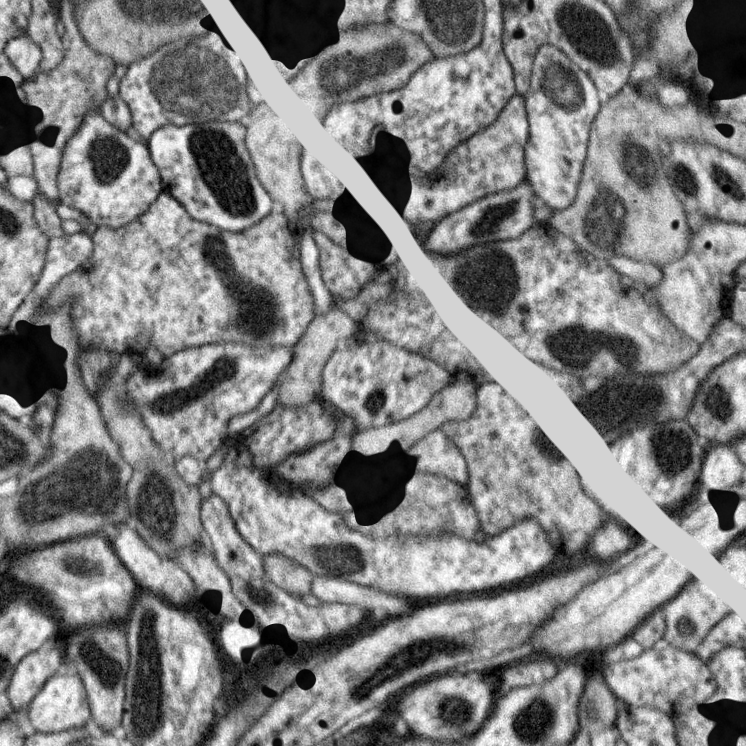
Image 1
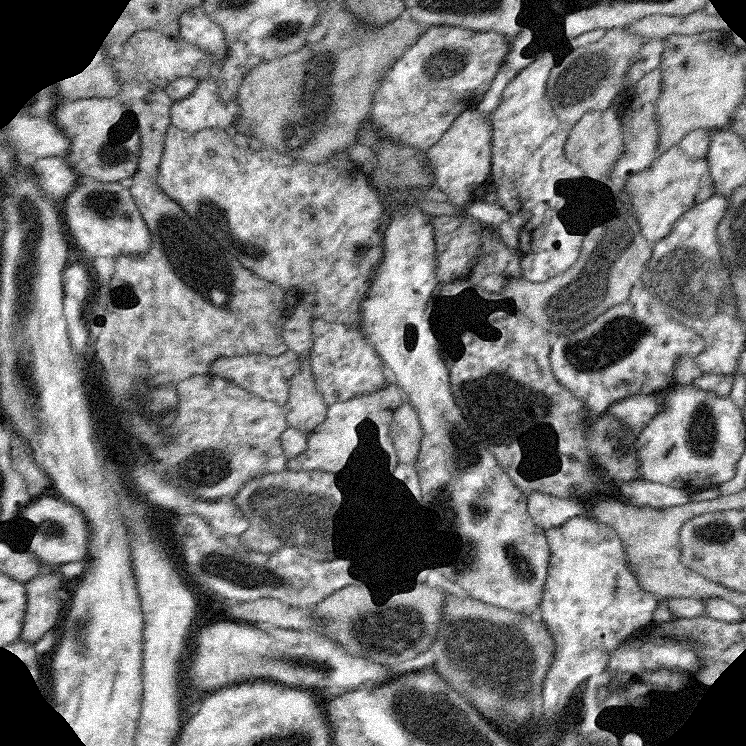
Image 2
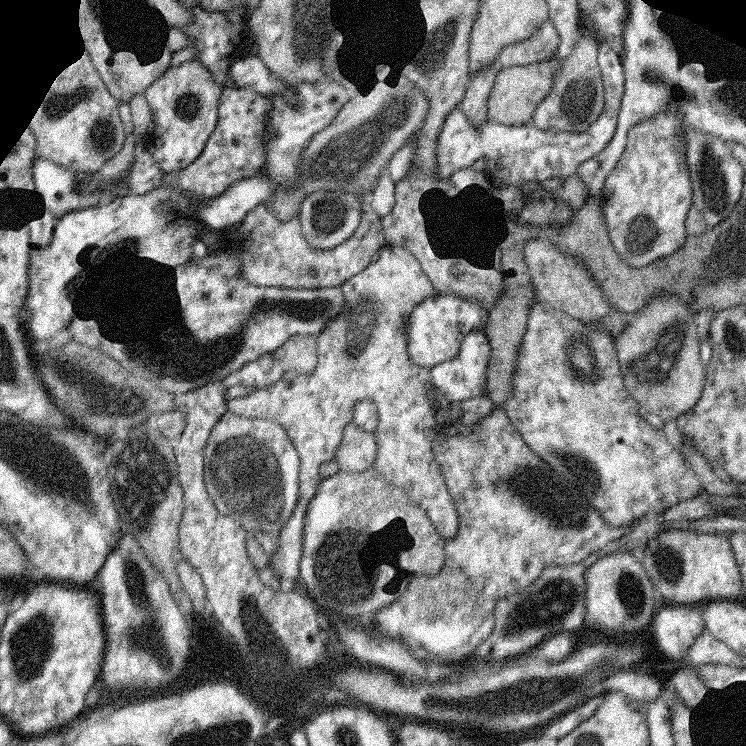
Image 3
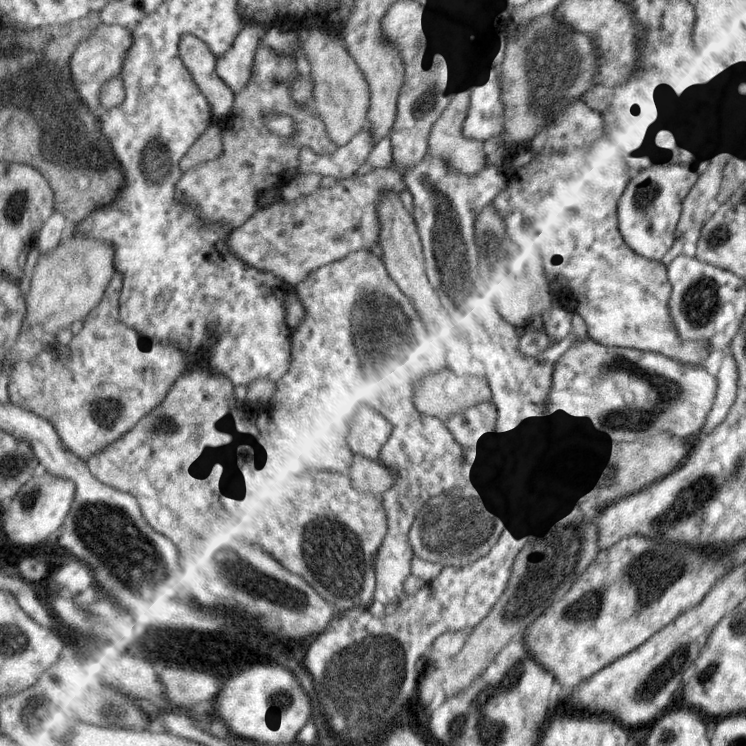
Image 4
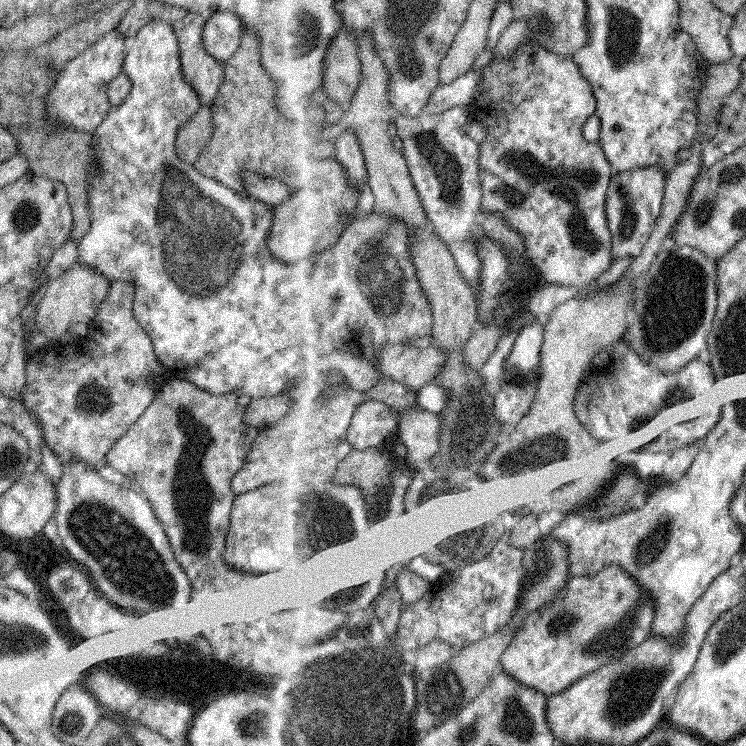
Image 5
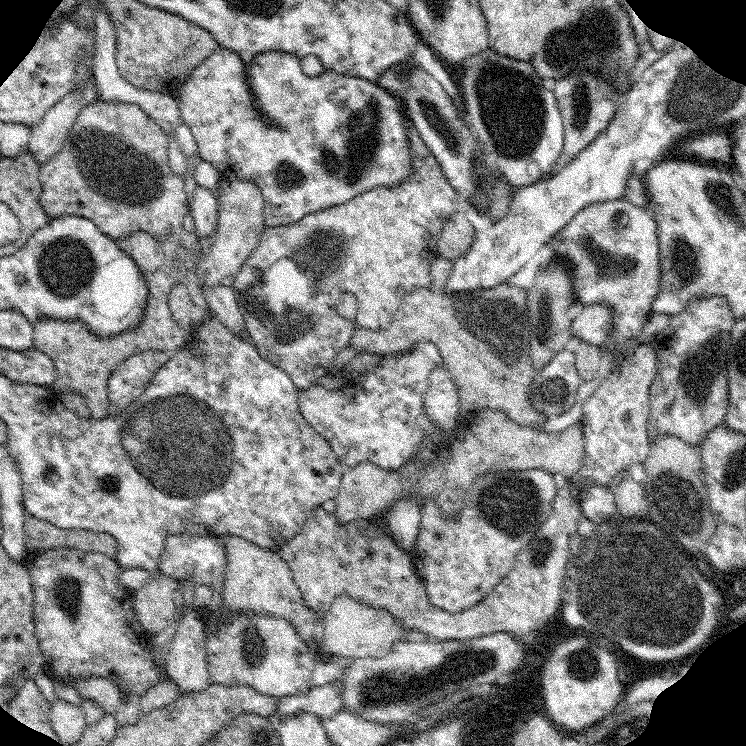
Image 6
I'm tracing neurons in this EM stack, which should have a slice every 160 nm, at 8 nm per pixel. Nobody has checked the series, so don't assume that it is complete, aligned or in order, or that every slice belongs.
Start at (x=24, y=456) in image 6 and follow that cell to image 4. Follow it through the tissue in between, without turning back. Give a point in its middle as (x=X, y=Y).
(x=183, y=286)

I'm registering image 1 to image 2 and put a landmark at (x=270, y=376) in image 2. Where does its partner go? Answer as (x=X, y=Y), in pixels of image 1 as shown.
(x=433, y=461)

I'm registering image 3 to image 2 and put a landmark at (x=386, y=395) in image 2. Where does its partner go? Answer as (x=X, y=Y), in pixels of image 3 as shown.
(x=345, y=356)

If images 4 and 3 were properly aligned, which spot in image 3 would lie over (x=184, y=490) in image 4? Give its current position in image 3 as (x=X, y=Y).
(x=496, y=541)

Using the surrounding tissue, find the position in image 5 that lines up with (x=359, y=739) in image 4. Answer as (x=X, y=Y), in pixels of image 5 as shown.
(x=350, y=744)

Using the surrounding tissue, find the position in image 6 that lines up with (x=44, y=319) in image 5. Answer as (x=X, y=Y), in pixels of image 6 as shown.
(x=156, y=620)

